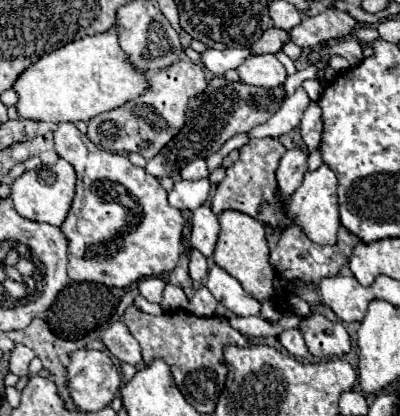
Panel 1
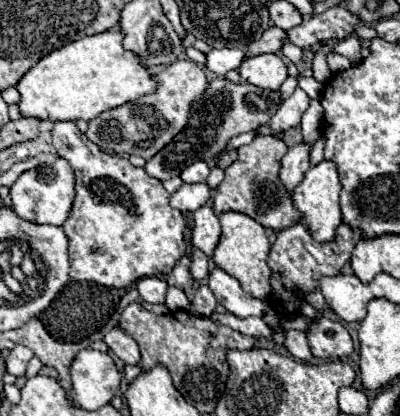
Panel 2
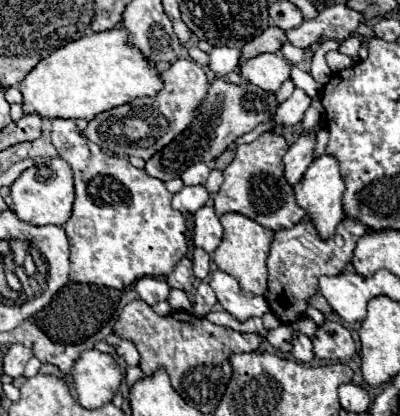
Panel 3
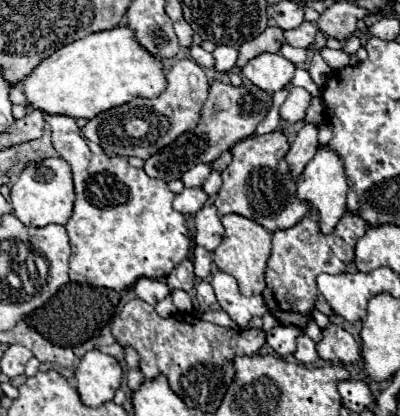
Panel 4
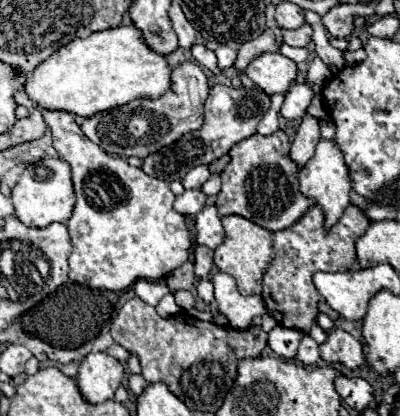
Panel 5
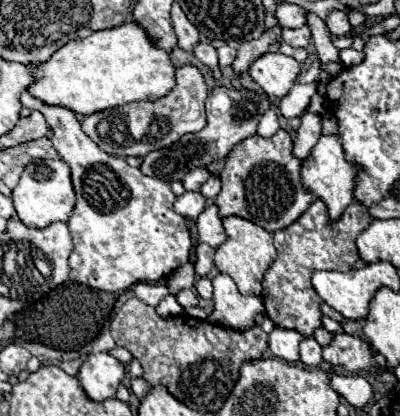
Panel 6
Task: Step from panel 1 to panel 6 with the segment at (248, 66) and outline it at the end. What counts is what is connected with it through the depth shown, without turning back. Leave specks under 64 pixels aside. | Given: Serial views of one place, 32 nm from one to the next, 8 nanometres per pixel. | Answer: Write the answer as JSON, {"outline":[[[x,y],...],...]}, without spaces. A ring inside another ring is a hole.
{"outline":[[[280,52],[276,54],[264,54],[250,66],[250,76],[264,88],[264,92],[274,96],[286,96],[296,82],[302,66],[292,56],[284,56]]]}

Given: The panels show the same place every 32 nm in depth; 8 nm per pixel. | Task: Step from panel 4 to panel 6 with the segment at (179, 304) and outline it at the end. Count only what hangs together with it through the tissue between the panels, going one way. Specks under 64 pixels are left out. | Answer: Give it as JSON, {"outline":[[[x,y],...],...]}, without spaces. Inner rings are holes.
{"outline":[[[182,290],[176,300],[184,306],[184,308],[192,308],[192,306],[198,306],[198,294],[194,290]]]}

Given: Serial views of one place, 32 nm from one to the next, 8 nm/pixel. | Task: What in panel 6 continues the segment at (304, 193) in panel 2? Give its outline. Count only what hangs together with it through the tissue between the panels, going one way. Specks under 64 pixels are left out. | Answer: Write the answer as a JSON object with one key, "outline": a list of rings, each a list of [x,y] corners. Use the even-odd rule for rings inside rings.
{"outline":[[[322,134],[320,140],[316,142],[316,146],[312,148],[312,152],[308,154],[308,160],[302,162],[302,184],[304,184],[304,188],[312,190],[318,198],[322,198],[328,206],[330,218],[338,220],[340,214],[344,212],[344,208],[354,202],[352,192],[356,186],[358,172],[360,172],[360,166],[346,160],[346,154],[340,144],[340,136],[338,134],[328,134],[328,136]]]}

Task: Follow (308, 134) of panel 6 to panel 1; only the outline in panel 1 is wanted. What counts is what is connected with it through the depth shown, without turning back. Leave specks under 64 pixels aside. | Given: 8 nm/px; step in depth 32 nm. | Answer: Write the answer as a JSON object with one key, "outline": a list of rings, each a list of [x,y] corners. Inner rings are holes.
{"outline":[[[292,148],[288,150],[278,166],[276,178],[280,186],[280,194],[288,200],[292,192],[300,186],[304,174],[308,172],[308,152],[302,148]]]}

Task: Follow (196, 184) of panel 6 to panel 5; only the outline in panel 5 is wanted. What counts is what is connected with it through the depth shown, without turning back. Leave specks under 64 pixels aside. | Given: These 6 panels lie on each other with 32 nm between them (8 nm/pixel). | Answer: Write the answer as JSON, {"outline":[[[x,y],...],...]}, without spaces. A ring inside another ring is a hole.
{"outline":[[[196,166],[196,168],[192,168],[192,170],[184,176],[182,184],[184,184],[186,190],[190,190],[190,188],[200,188],[208,178],[210,178],[208,166]]]}

